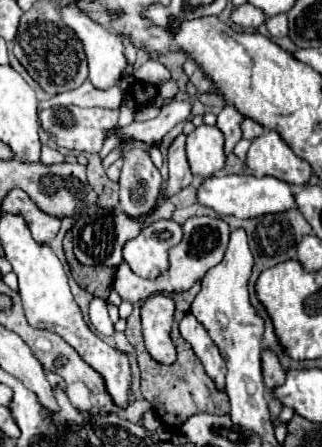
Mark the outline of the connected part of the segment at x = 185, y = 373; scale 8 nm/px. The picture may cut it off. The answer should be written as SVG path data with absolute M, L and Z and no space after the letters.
M143 301L133 305L133 313L127 317L125 335L137 351L141 369L141 393L155 409L155 415L161 419L161 423L165 423L169 429L179 429L195 413L225 415L229 411L227 395L223 391L217 391L217 387L213 387L213 381L205 375L205 369L201 367L201 361L197 359L197 355L193 355L193 349L189 347L189 343L185 343L185 339L181 339L181 335L171 335L177 347L177 359L173 365L161 365L147 353L141 333L141 317L139 317L141 305Z

